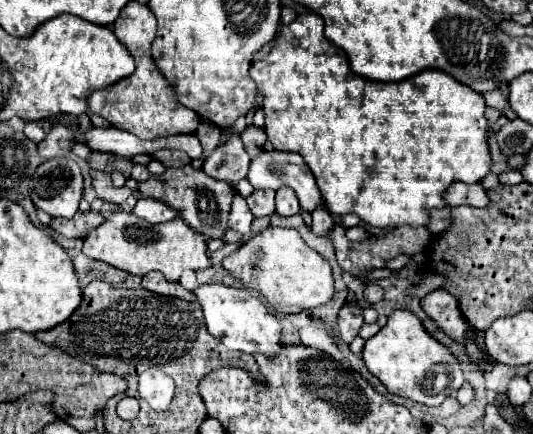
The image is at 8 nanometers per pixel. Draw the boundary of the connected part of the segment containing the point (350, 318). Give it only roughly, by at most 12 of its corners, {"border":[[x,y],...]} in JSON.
{"border":[[347,302],[339,312],[341,338],[351,344],[363,324],[363,308]]}

